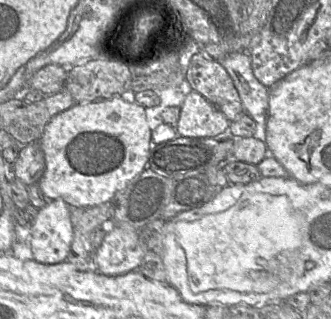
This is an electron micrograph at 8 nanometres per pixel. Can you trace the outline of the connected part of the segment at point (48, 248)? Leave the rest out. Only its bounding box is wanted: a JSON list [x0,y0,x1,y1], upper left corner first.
[30,199,74,264]

